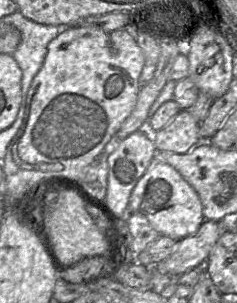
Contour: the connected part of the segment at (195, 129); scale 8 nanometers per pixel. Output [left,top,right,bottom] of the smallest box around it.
[153,110,201,153]

